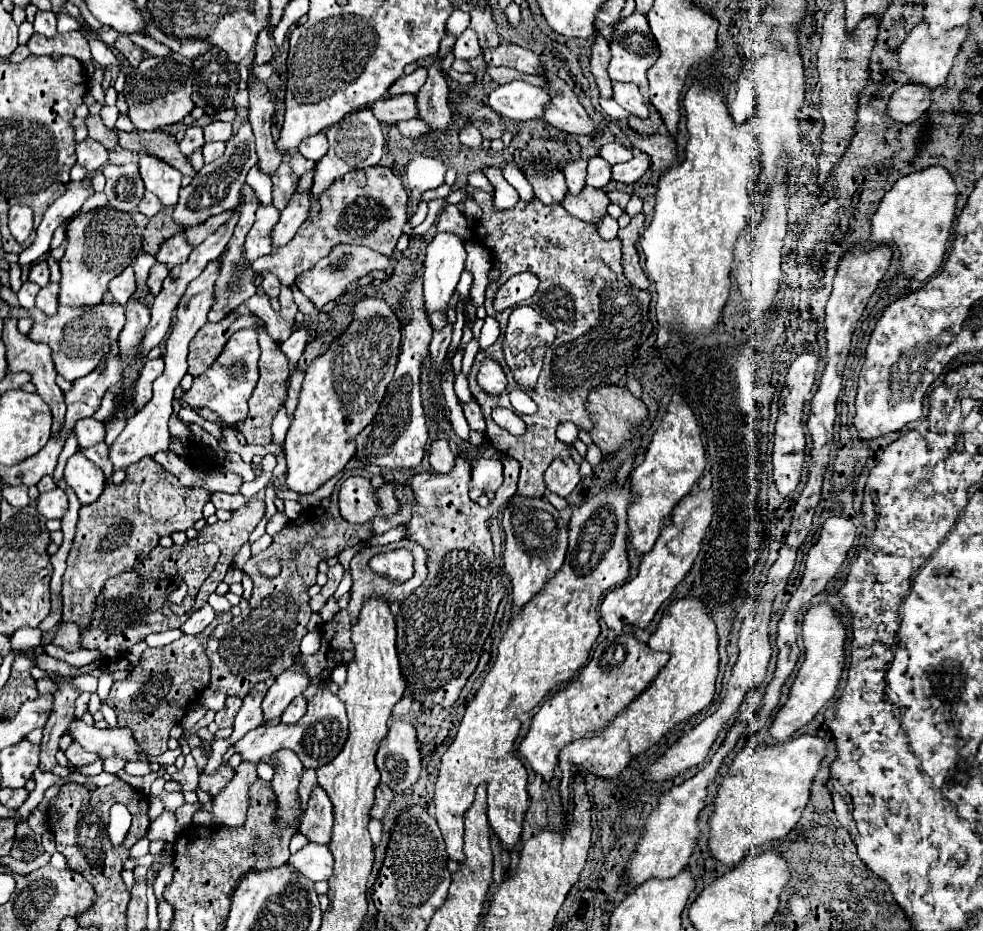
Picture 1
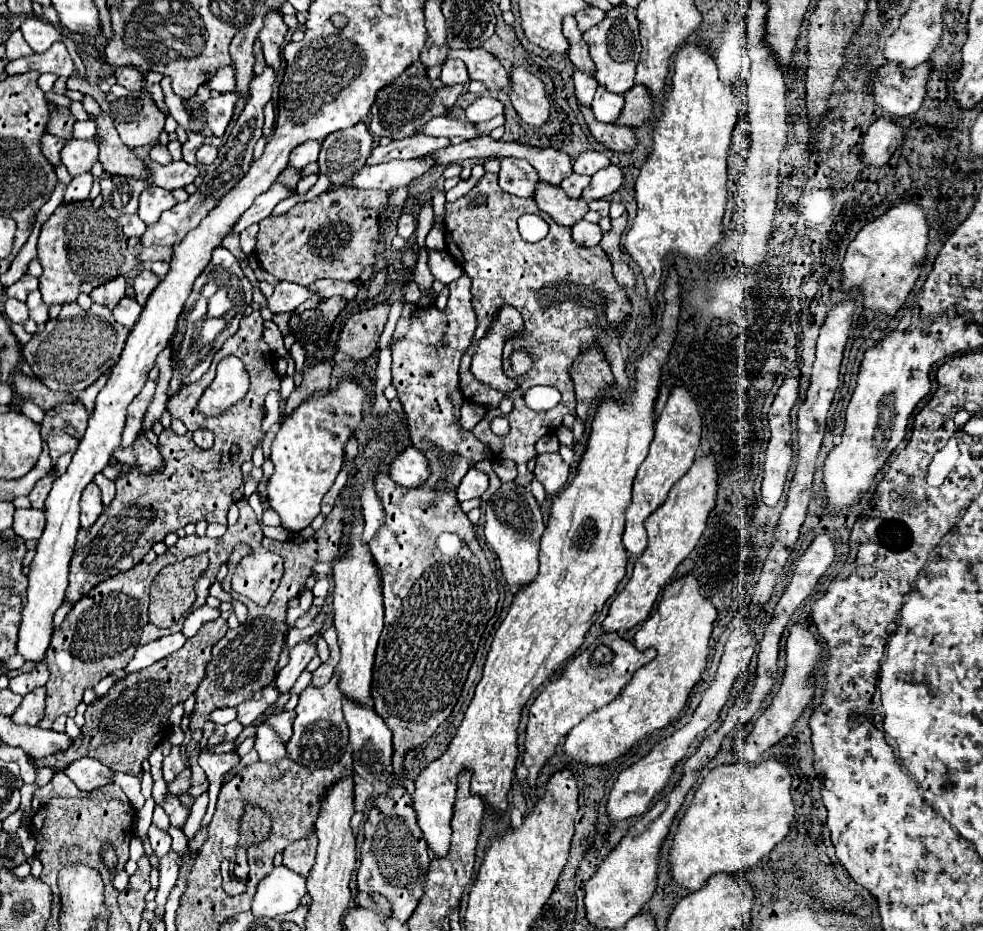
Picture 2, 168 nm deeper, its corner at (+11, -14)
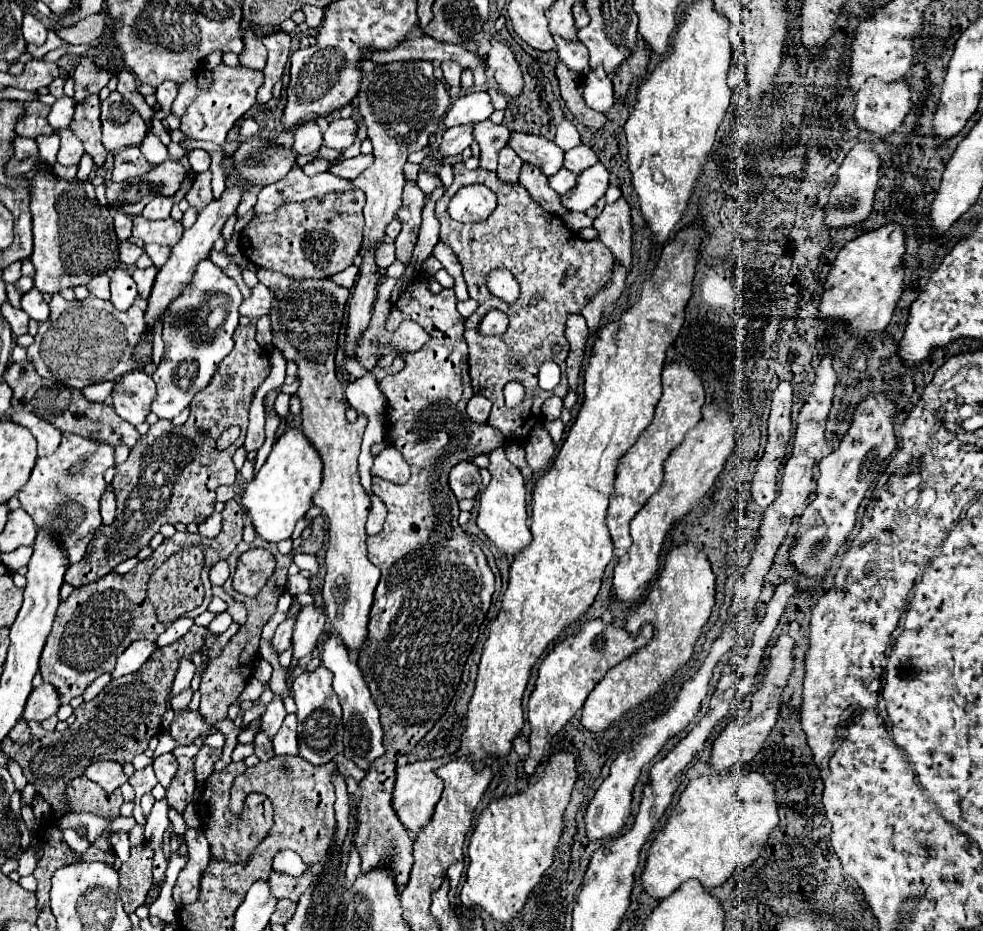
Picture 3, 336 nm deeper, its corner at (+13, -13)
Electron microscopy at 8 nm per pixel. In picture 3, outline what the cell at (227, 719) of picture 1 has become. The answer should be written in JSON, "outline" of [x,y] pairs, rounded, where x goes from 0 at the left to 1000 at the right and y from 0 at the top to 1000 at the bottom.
{"outline":[[[213,800],[204,802],[204,807],[196,815],[198,817],[198,835],[200,835],[200,839],[209,839],[215,832],[215,824],[223,813],[225,813],[225,805],[217,805]]]}

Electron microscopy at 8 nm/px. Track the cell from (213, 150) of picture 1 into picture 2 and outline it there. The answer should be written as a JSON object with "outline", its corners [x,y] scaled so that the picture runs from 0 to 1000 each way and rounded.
{"outline":[[[150,168],[150,170],[145,170],[145,176],[148,176],[148,185],[152,185],[150,193],[154,193],[156,198],[160,198],[168,204],[188,202],[190,198],[194,198],[200,191],[200,185],[202,185],[198,178],[190,176],[188,172],[164,178],[156,172],[152,172],[152,168]]]}

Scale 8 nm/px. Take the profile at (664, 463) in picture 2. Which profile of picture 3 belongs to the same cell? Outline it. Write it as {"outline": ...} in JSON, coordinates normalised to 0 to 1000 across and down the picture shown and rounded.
{"outline":[[[681,390],[674,396],[672,409],[674,409],[674,424],[668,433],[666,450],[630,497],[630,510],[626,515],[626,532],[622,534],[620,551],[617,551],[617,564],[628,594],[636,594],[644,585],[644,579],[640,573],[642,557],[658,540],[658,536],[672,525],[674,510],[677,510],[677,504],[674,504],[677,495],[695,476],[697,467],[713,452],[713,437],[717,433],[717,424],[709,401],[699,392]]]}

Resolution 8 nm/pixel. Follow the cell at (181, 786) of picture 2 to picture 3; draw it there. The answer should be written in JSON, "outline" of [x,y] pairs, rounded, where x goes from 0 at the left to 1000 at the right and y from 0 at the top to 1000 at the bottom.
{"outline":[[[168,809],[168,811],[162,811],[158,817],[156,817],[156,828],[158,828],[158,835],[160,839],[166,843],[166,845],[172,845],[178,830],[180,830],[180,815],[174,811],[174,809]]]}

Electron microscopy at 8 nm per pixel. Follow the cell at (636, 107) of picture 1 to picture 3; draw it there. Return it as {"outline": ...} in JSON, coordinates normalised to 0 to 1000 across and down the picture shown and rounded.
{"outline":[[[613,72],[603,74],[595,83],[593,106],[595,106],[597,115],[601,115],[603,119],[609,119],[609,121],[617,121],[622,117],[622,113],[626,111],[624,89],[622,89],[622,83],[613,76]]]}

